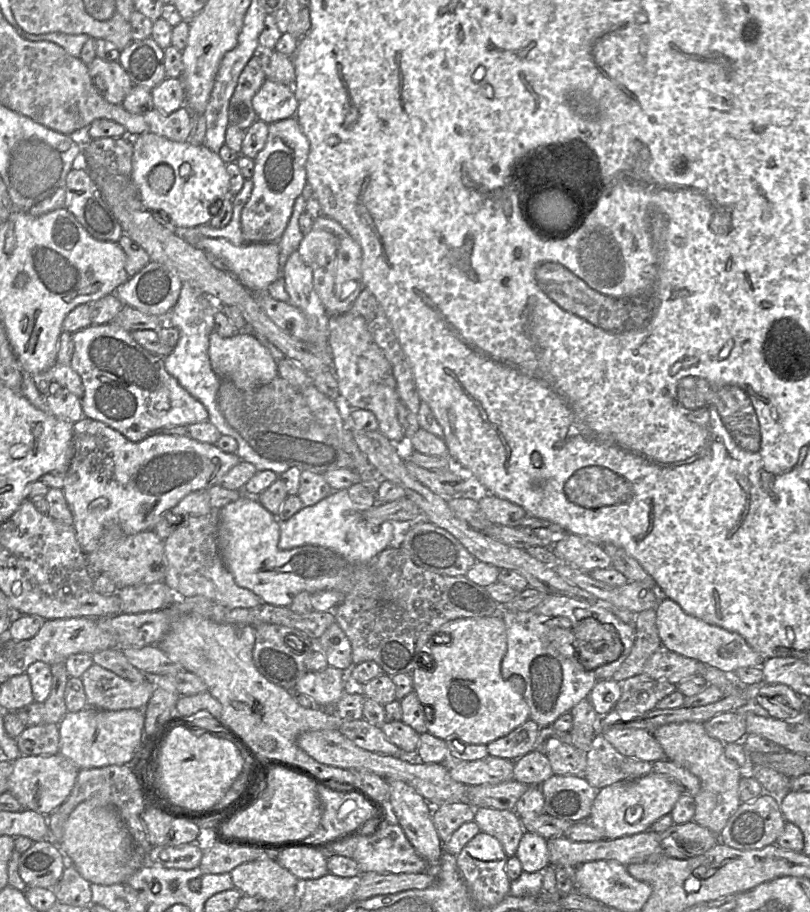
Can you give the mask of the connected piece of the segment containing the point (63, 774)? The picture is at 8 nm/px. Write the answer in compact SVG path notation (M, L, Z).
M55 755L21 756L13 763L13 772L8 782L10 792L23 809L49 815L69 796L80 769L68 758Z

